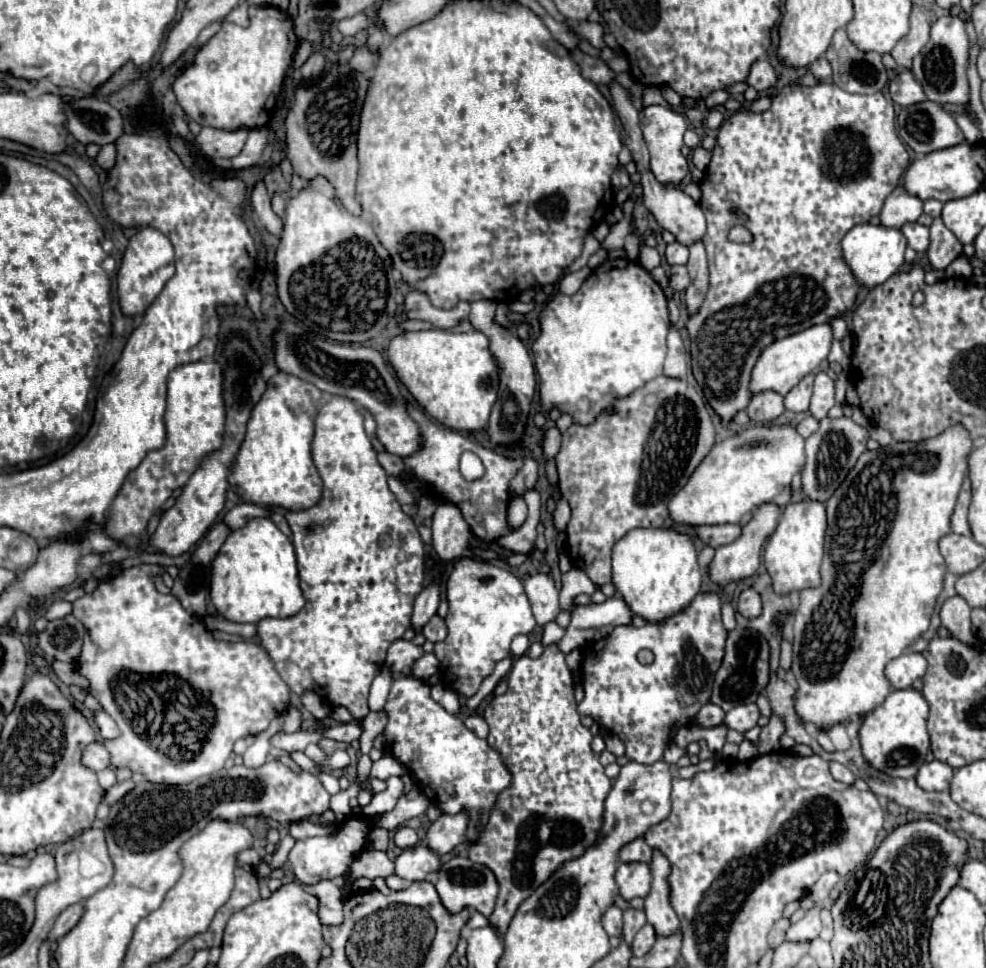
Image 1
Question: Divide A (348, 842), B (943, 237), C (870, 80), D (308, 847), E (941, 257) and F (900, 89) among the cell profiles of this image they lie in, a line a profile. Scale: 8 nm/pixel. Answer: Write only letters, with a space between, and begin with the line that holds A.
A D
B E
C
F

